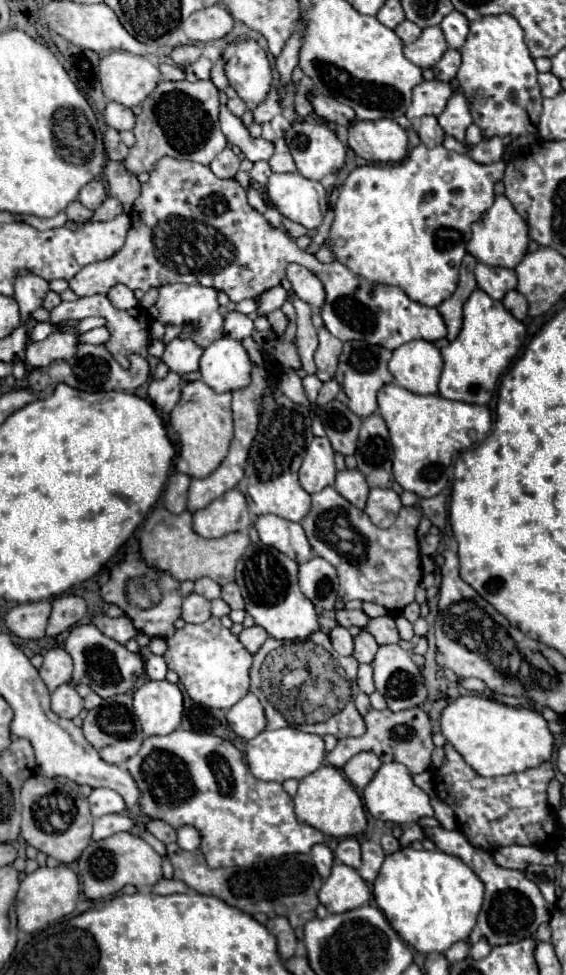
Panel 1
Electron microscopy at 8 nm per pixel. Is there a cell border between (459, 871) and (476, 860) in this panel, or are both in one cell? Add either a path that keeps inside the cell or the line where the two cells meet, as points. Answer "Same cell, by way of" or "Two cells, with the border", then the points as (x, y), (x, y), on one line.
Two cells, with the border (436, 849), (445, 852), (445, 854), (460, 858), (475, 872), (478, 879), (483, 883), (483, 905), (469, 939)

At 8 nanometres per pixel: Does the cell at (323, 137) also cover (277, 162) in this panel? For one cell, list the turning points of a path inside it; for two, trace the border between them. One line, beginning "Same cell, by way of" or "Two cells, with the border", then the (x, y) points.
Two cells, with the border (283, 135), (284, 139), (286, 140), (287, 146), (291, 151), (291, 156), (295, 161), (297, 171)

